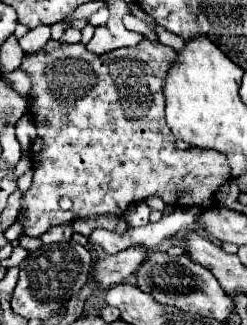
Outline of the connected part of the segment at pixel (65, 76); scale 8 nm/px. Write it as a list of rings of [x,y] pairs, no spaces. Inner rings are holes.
[[[147,37],[135,47],[123,47],[109,51],[105,55],[95,55],[87,51],[83,43],[61,45],[59,41],[49,41],[37,55],[25,55],[21,69],[31,75],[31,113],[37,125],[37,137],[31,145],[33,159],[33,183],[21,197],[19,223],[23,227],[21,235],[41,237],[47,229],[55,225],[69,225],[79,217],[89,215],[117,215],[121,217],[129,205],[145,201],[155,195],[167,205],[205,205],[205,209],[215,205],[215,193],[219,187],[231,179],[229,161],[225,155],[213,151],[213,155],[199,155],[191,151],[179,151],[175,147],[175,137],[165,123],[165,75],[175,51],[159,41],[149,41]],[[67,195],[73,201],[69,211],[61,211],[59,199]]]

